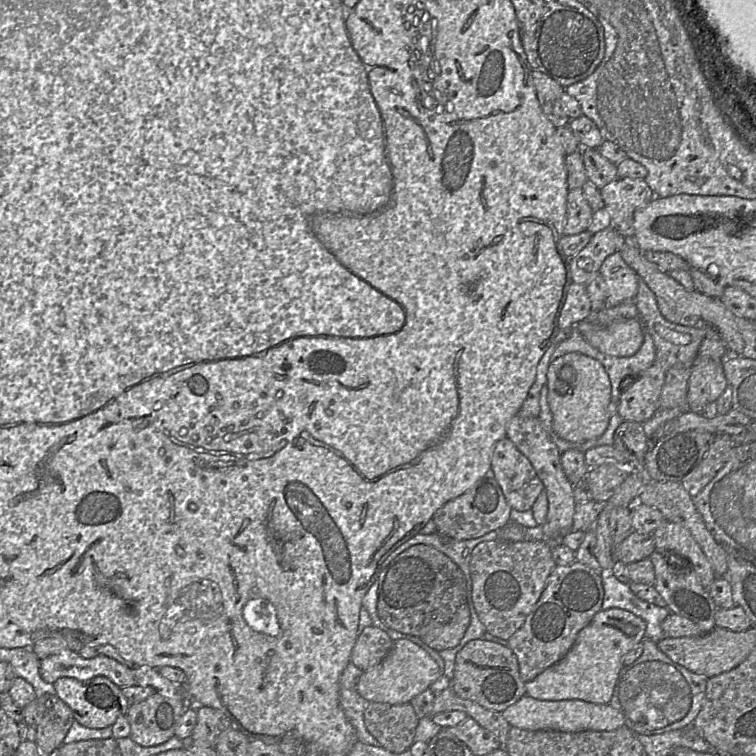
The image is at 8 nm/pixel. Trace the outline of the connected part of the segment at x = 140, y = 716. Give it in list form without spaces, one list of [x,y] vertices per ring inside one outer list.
[[[159,692],[150,695],[144,701],[130,704],[125,715],[130,724],[129,738],[137,744],[146,747],[157,746],[168,741],[174,736],[187,707],[188,703],[167,698]]]

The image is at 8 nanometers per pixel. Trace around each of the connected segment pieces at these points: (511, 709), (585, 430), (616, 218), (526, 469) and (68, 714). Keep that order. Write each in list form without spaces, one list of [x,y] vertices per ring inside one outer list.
[[[528,695],[507,707],[502,716],[511,725],[525,730],[554,730],[561,732],[614,731],[624,726],[622,712],[610,704],[596,704],[579,699],[538,700]]]
[[[570,352],[550,362],[546,378],[555,433],[575,443],[600,437],[609,424],[611,401],[611,383],[603,365],[587,355]]]
[[[617,178],[601,188],[600,195],[605,203],[605,208],[611,216],[611,226],[625,239],[633,239],[634,213],[652,201],[653,191],[646,181],[642,179]]]
[[[507,437],[494,447],[490,475],[499,484],[508,505],[516,511],[530,510],[544,491],[529,459]]]
[[[44,694],[35,699],[38,724],[35,743],[43,755],[59,748],[75,721],[70,707],[56,694]]]

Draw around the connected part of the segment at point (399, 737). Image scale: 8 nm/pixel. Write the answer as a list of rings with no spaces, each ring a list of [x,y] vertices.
[[[370,702],[364,711],[364,724],[381,747],[392,753],[409,750],[419,718],[411,703]]]

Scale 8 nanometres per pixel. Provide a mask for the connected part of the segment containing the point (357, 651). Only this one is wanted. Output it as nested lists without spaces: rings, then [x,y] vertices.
[[[375,626],[363,628],[352,649],[350,661],[365,671],[379,664],[393,646],[389,635]]]

